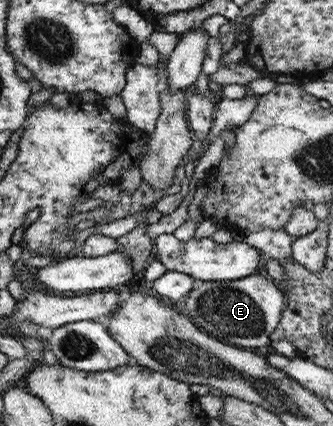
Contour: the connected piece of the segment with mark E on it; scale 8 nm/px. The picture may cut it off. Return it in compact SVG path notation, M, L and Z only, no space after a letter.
M264 272L236 281L203 281L180 304L183 312L201 331L220 342L247 350L271 343L270 333L280 322L286 299L278 284Z

